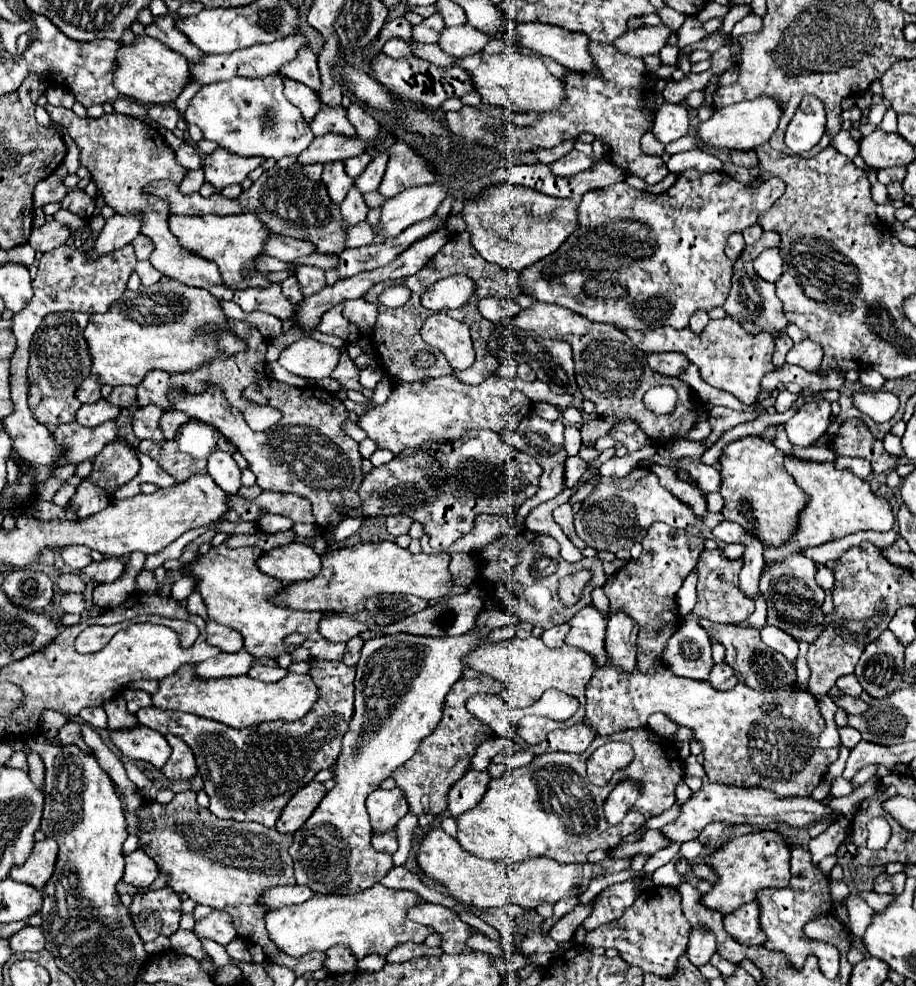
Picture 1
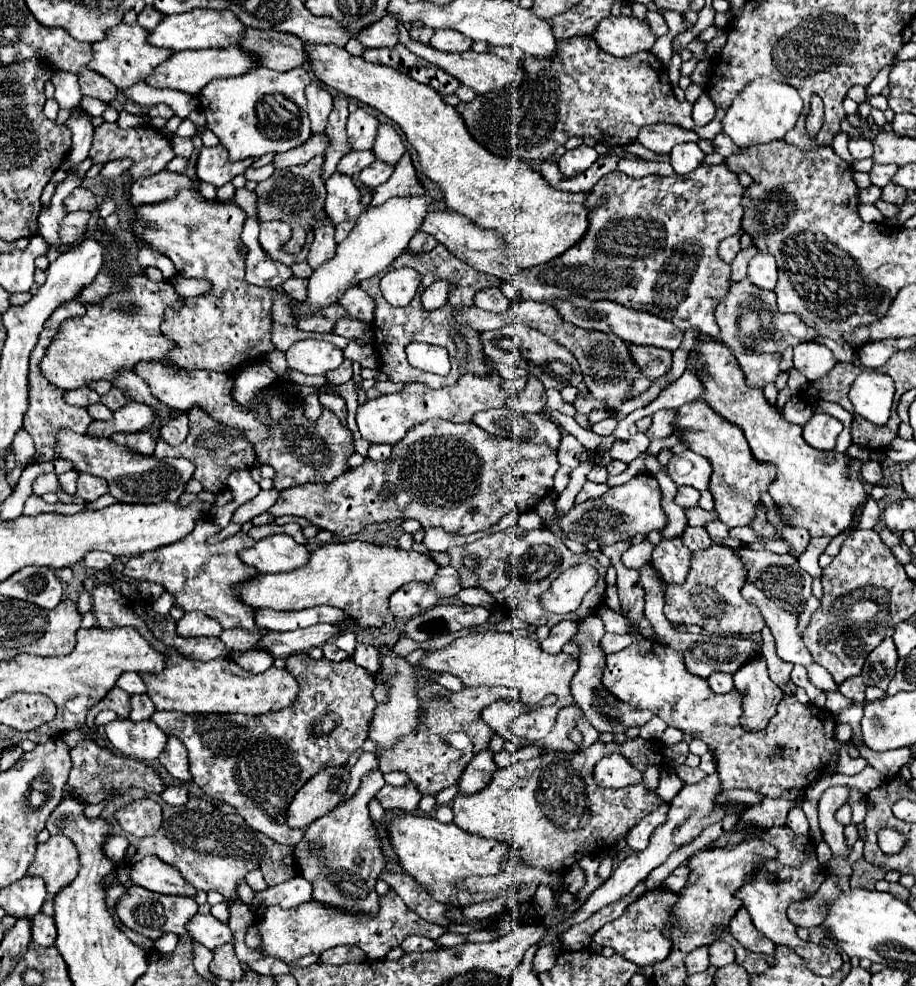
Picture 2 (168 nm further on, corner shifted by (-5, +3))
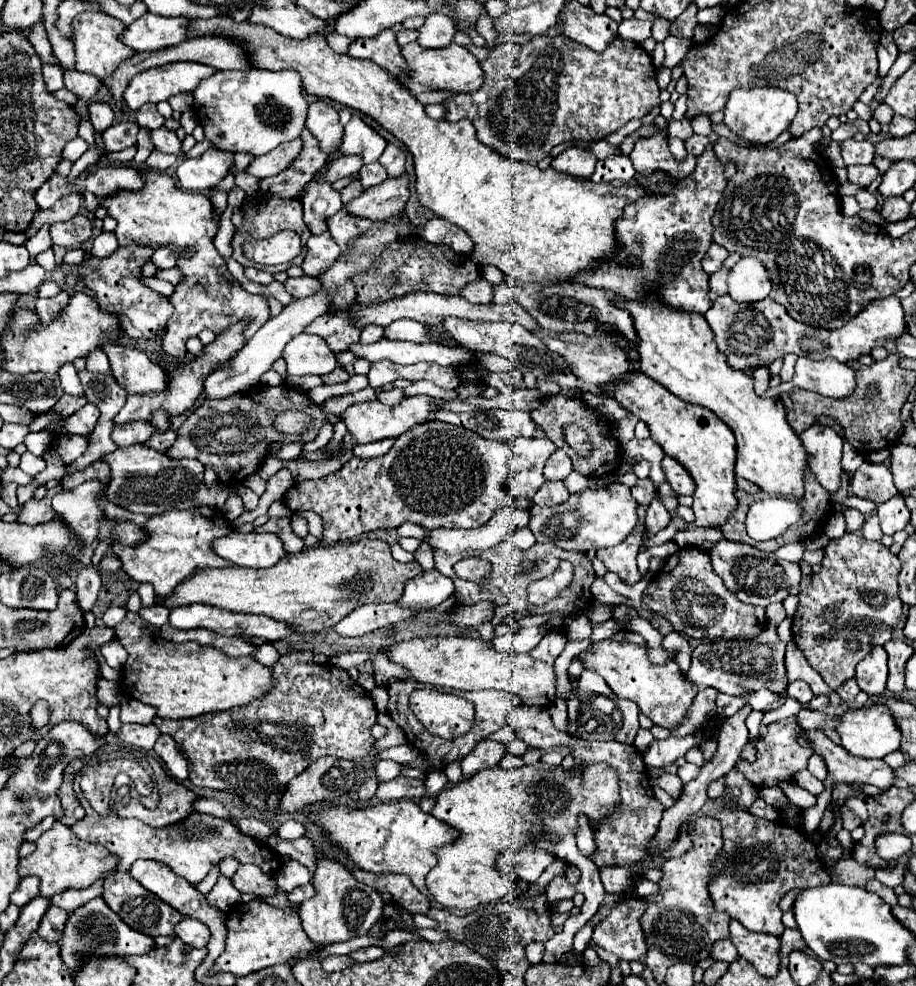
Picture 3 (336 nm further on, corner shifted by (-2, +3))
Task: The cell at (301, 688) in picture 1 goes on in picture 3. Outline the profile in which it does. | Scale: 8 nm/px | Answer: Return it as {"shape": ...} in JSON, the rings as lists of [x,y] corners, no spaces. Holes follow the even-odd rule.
{"shape":[[[126,612],[126,618],[114,626],[118,642],[126,648],[128,660],[122,666],[122,692],[142,700],[158,710],[160,718],[182,720],[206,712],[230,710],[264,698],[272,690],[272,670],[254,658],[228,658],[212,646],[194,642],[174,644],[156,634],[140,614]]]}

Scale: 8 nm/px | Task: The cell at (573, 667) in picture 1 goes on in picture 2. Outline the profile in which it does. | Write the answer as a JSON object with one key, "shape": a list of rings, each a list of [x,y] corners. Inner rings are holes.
{"shape":[[[483,632],[459,638],[445,648],[429,650],[421,660],[421,668],[447,672],[461,680],[463,686],[507,686],[515,688],[521,694],[523,704],[537,704],[543,696],[555,694],[561,706],[573,704],[569,682],[575,676],[579,662],[567,654],[545,654],[537,640],[521,636],[517,632]]]}

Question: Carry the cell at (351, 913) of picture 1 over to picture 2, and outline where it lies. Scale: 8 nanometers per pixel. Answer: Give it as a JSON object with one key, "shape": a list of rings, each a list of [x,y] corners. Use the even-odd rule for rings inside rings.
{"shape":[[[391,890],[387,896],[379,896],[379,914],[375,918],[369,918],[367,914],[361,916],[361,914],[341,914],[341,910],[325,910],[325,906],[311,900],[291,910],[283,910],[281,906],[267,906],[261,918],[255,920],[257,920],[255,928],[259,930],[261,936],[261,954],[279,958],[285,964],[299,960],[307,954],[321,954],[341,944],[359,946],[367,954],[367,958],[383,960],[393,946],[399,946],[411,934],[437,940],[445,932],[441,926],[429,924],[413,910],[409,910],[403,904],[403,900],[395,894],[395,890]]]}

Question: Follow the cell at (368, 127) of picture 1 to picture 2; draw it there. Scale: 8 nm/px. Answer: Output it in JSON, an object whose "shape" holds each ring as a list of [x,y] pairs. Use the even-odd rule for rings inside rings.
{"shape":[[[381,124],[373,152],[379,160],[387,164],[397,164],[399,158],[405,154],[405,144],[401,142],[401,136],[389,124]]]}

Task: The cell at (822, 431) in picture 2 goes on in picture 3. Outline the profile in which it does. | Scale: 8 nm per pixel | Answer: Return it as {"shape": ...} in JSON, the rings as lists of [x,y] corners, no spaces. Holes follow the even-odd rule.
{"shape":[[[814,424],[800,434],[804,448],[808,450],[810,470],[814,472],[816,480],[828,490],[836,492],[840,486],[842,474],[842,438],[830,428]]]}

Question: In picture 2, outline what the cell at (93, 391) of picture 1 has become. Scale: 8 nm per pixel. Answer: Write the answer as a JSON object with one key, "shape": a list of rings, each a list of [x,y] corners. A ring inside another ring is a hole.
{"shape":[[[83,386],[83,388],[77,388],[77,390],[65,392],[65,402],[71,404],[71,406],[83,406],[83,408],[87,408],[89,404],[99,402],[99,394],[95,390],[91,390],[91,388]]]}

